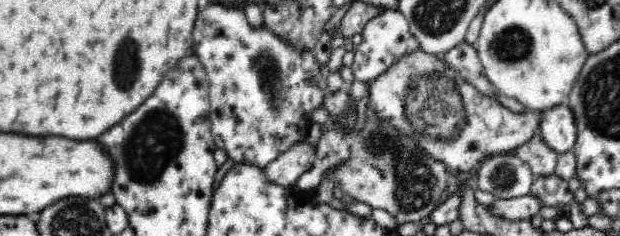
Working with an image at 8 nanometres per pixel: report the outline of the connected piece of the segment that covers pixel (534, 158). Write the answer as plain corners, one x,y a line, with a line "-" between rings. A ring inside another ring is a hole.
536,132
516,150
516,156
531,167
534,176
553,174
559,158
558,151
546,144
540,132

